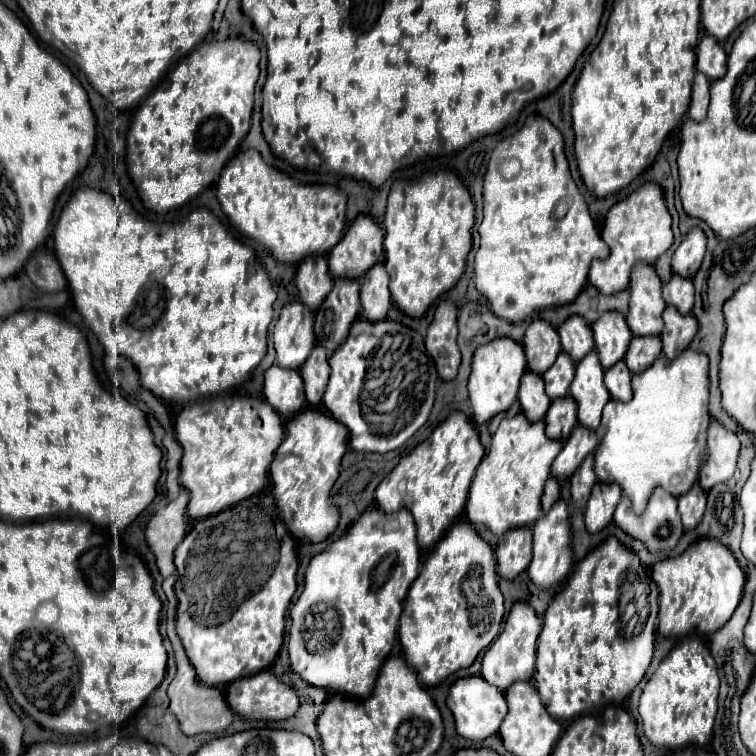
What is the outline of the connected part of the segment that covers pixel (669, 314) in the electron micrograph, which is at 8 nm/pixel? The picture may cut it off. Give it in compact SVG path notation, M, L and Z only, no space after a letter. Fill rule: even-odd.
M668 305L664 309L664 331L660 335L662 355L666 355L668 359L680 355L680 351L684 351L690 345L696 331L698 331L698 323L690 313L682 315L676 311L676 307Z

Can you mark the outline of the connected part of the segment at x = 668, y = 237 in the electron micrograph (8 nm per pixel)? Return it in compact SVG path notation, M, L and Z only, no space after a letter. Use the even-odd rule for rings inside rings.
M646 183L628 199L616 203L608 211L608 217L602 229L602 239L610 247L610 257L604 261L592 261L590 283L598 291L604 291L604 295L614 295L628 287L628 279L634 263L638 261L644 261L650 265L656 263L658 257L664 255L674 241L672 217L666 209L662 189L656 183Z

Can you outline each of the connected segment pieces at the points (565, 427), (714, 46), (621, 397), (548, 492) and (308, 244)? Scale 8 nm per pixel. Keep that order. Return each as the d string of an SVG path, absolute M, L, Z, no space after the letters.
M572 397L552 401L546 417L546 435L556 441L568 439L572 427L576 427L576 403Z
M704 35L700 39L696 69L700 73L708 75L708 79L712 79L712 81L724 77L724 71L726 71L726 51L710 35Z
M620 361L614 367L606 369L604 383L606 383L606 389L608 389L608 393L610 393L610 397L614 401L628 401L628 399L632 399L630 379L632 379L632 373L626 367L624 361Z
M548 479L544 485L544 495L540 497L542 511L546 513L556 501L560 501L560 483L556 479Z
M256 151L238 153L222 171L218 183L218 201L230 223L246 237L264 245L270 255L282 265L302 263L308 255L326 255L342 237L346 229L346 193L332 185L296 183L288 175L268 167Z

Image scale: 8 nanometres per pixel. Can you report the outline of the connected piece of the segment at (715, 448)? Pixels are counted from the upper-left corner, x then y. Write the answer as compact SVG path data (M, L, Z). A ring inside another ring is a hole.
M716 419L710 423L708 431L710 457L700 469L700 487L710 491L714 485L728 481L736 471L736 457L740 451L740 441L732 431L726 431Z

